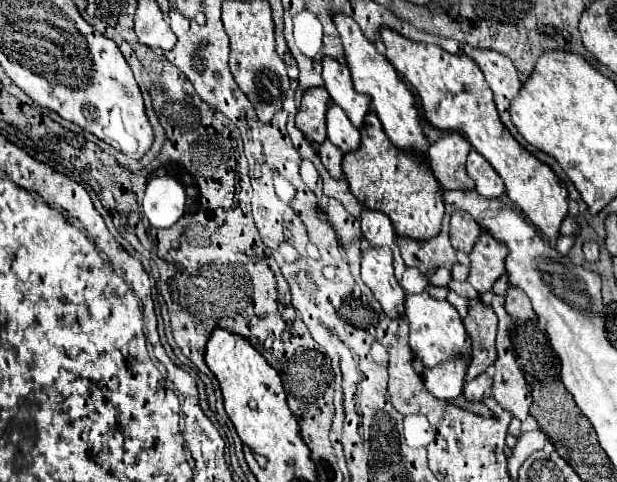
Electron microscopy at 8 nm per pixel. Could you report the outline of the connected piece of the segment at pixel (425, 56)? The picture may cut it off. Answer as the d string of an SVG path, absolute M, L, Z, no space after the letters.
M381 27L379 39L393 67L417 89L425 119L439 131L459 131L467 135L473 149L479 151L503 179L509 199L549 237L549 241L557 241L559 225L567 215L567 189L555 171L521 147L501 123L493 93L477 63L469 57L447 53L437 45L409 41L389 27Z

